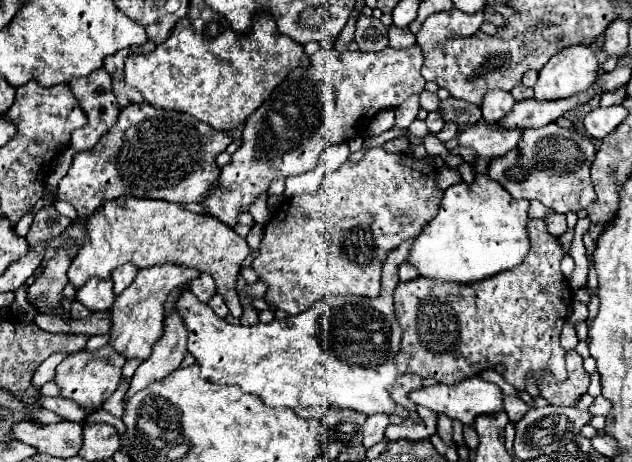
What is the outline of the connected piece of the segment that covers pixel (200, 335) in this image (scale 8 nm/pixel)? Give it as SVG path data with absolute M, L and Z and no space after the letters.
M406 240L402 242L398 248L394 248L394 252L390 252L388 260L384 262L384 274L382 274L382 294L378 298L360 298L360 296L326 296L324 300L318 300L316 304L312 304L312 308L296 314L296 316L286 316L284 320L272 320L270 324L254 324L254 326L234 326L234 324L228 324L226 320L218 318L212 308L204 302L200 302L192 292L184 290L176 302L178 306L178 312L182 314L184 322L186 322L186 328L188 328L188 352L196 358L196 364L200 364L202 368L202 376L208 378L210 382L216 382L216 384L238 384L244 392L248 394L256 394L264 400L266 406L284 406L284 408L308 408L308 406L336 406L336 408L350 408L350 410L356 410L360 414L396 414L396 404L394 400L390 398L390 384L394 382L394 378L400 376L398 368L396 368L396 356L400 352L400 340L402 340L402 328L396 320L396 312L394 312L394 300L392 300L392 292L394 288L398 286L398 266L406 260L408 256L408 248L412 246L412 240Z

